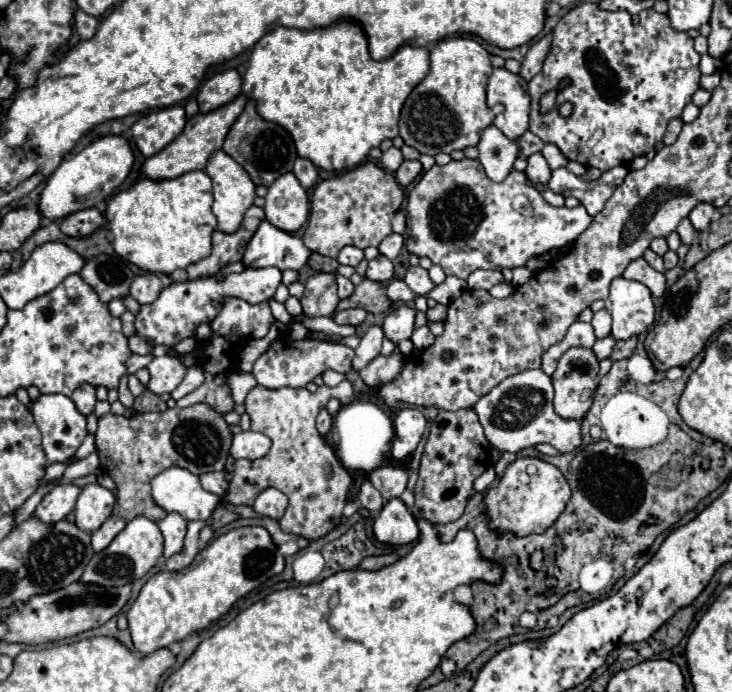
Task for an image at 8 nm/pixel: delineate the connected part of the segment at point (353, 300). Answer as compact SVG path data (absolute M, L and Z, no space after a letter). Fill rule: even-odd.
M364 277L360 285L356 285L356 291L352 297L340 301L338 311L350 309L350 307L364 307L368 313L386 313L392 309L392 301L386 297L386 285L370 281Z

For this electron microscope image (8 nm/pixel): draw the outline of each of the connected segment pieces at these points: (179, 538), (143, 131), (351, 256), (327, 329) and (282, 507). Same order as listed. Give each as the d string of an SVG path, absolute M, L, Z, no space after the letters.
M168 513L158 523L158 527L164 535L164 559L168 559L182 549L182 543L186 537L186 521L178 513Z
M172 105L140 117L132 125L132 139L144 157L152 157L174 141L186 125L184 107Z
M344 247L338 255L338 263L352 265L352 267L356 267L362 259L364 259L364 251L358 249L358 247Z
M296 317L296 321L300 321L308 331L322 331L322 333L330 333L330 335L338 335L338 337L348 337L348 335L356 335L356 327L352 325L336 325L330 317Z
M270 487L258 495L258 499L254 503L254 511L258 515L266 515L270 519L280 519L286 511L286 505L288 505L288 497L282 491Z

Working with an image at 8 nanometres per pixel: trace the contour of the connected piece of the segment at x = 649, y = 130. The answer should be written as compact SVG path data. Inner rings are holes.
M584 3L568 11L558 25L554 27L552 49L544 61L542 71L528 83L532 97L530 111L530 131L538 135L544 143L554 143L570 161L578 161L586 167L596 167L600 171L608 171L618 165L628 165L638 155L646 155L656 141L660 141L666 133L666 125L672 117L678 117L686 103L690 103L694 91L700 87L700 55L694 51L694 39L670 27L668 15L656 13L654 9L646 9L634 19L626 11L604 11L594 3ZM570 79L570 83L558 91L556 107L542 115L538 109L540 97L556 89L560 81ZM570 101L572 115L562 117L558 107Z

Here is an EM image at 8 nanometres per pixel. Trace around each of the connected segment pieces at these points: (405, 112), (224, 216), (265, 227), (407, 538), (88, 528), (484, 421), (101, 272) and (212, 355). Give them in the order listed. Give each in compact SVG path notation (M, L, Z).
M448 37L430 51L430 71L412 89L400 115L400 137L426 155L474 147L480 133L494 121L496 109L486 105L486 85L492 75L490 53L470 37Z
M216 151L210 157L206 173L212 179L212 211L218 217L218 231L234 233L248 207L254 203L254 183L248 173L224 151Z
M262 221L250 243L246 245L242 265L250 269L258 267L278 267L302 269L312 251L302 243L300 237L280 231L268 221Z
M390 499L374 519L374 535L382 543L406 545L418 539L416 519L400 499Z
M98 483L86 485L74 509L76 527L86 533L94 533L112 515L114 503L116 503L116 497L106 487L100 487Z
M528 369L498 383L474 405L490 447L498 449L500 453L518 453L538 443L550 443L560 453L576 451L582 443L580 421L566 421L556 415L552 407L552 395L552 381L542 369Z
M96 255L88 259L80 271L82 279L98 293L100 301L110 303L112 299L124 299L136 277L130 263L120 261L118 255Z
M226 297L222 301L222 307L220 307L218 315L208 323L210 329L212 329L212 337L208 339L208 343L202 349L202 355L198 359L198 365L204 371L204 383L196 391L182 397L178 401L178 407L190 407L194 403L206 403L214 411L218 411L220 415L226 415L226 413L234 411L236 403L232 401L232 391L228 387L228 375L230 375L230 371L236 369L236 361L232 361L232 355L236 357L236 353L242 349L242 341L266 337L266 333L270 331L270 327L274 323L276 323L276 319L270 311L268 301L250 305L248 301L244 301L240 297Z

